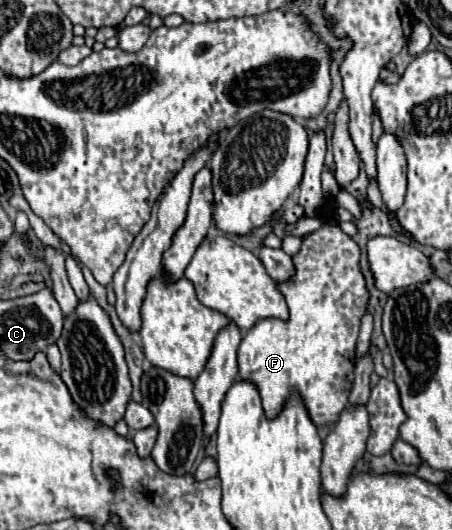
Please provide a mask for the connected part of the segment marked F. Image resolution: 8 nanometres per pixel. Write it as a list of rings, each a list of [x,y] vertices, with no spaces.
[[[324,225],[322,229],[304,237],[300,253],[294,255],[296,275],[292,277],[292,281],[278,285],[278,289],[286,297],[290,319],[288,321],[262,319],[242,339],[238,349],[240,379],[252,381],[256,385],[262,397],[266,417],[280,415],[280,409],[284,409],[290,393],[298,393],[298,397],[304,401],[314,425],[334,425],[336,417],[340,417],[340,413],[346,409],[348,393],[354,381],[360,317],[366,313],[368,301],[368,291],[358,261],[360,261],[358,245],[338,227]]]

